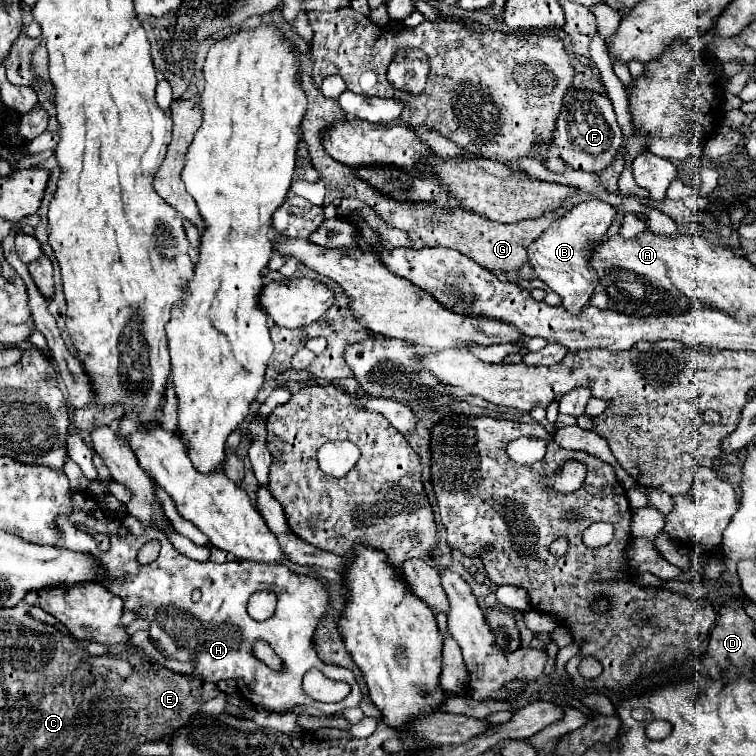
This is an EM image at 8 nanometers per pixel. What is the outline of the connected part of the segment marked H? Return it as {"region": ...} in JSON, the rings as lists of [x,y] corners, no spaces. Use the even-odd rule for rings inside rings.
{"region":[[[75,492],[75,496],[71,496],[71,512],[67,516],[59,516],[59,520],[55,520],[55,528],[59,528],[59,548],[87,552],[99,560],[99,568],[103,568],[103,576],[107,576],[109,590],[123,598],[125,610],[149,624],[149,638],[161,654],[195,664],[191,678],[207,682],[235,680],[249,702],[271,712],[293,712],[295,704],[305,704],[319,708],[325,714],[337,714],[343,708],[359,706],[363,700],[361,688],[351,670],[325,664],[317,656],[313,636],[319,618],[327,610],[327,590],[317,578],[297,574],[291,568],[277,564],[267,566],[239,560],[213,564],[189,560],[179,554],[157,528],[143,528],[143,524],[133,520],[131,514],[125,514],[125,518],[111,518],[101,510],[99,502],[85,492]],[[75,522],[83,528],[75,528]],[[95,534],[107,534],[111,538],[109,552],[101,552],[97,548]],[[147,540],[161,542],[159,558],[151,564],[139,564],[137,552]],[[193,590],[201,592],[199,600],[193,600]],[[259,590],[267,590],[277,596],[273,616],[263,622],[253,620],[245,610],[247,600]],[[259,640],[267,642],[283,660],[283,670],[271,670],[263,660],[251,656],[251,648]],[[311,668],[321,670],[331,680],[347,682],[351,686],[351,694],[337,704],[325,704],[309,698],[303,692],[303,676]]]}

